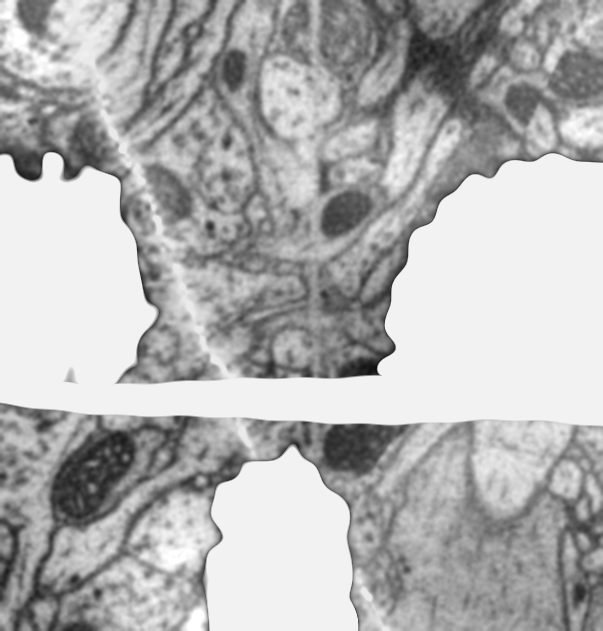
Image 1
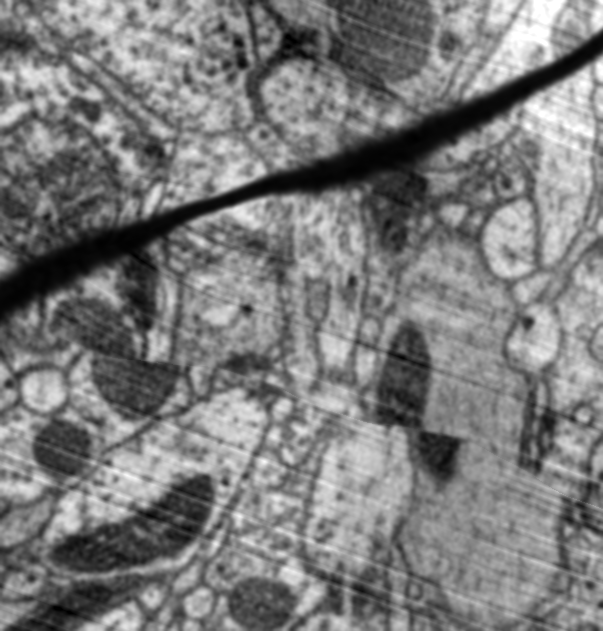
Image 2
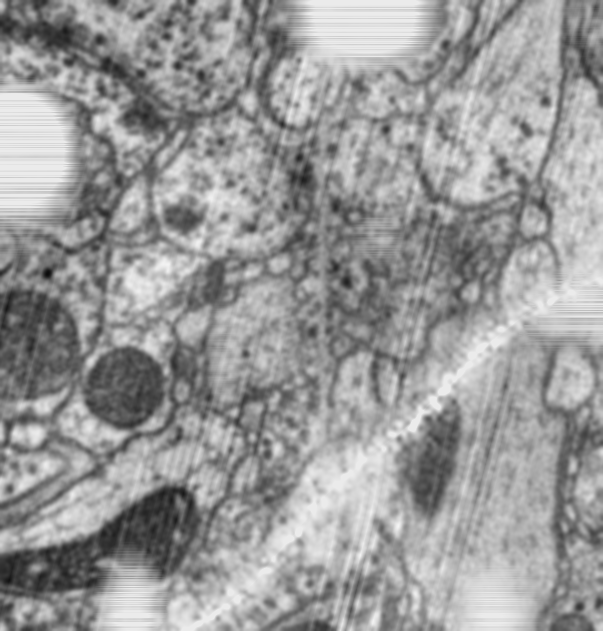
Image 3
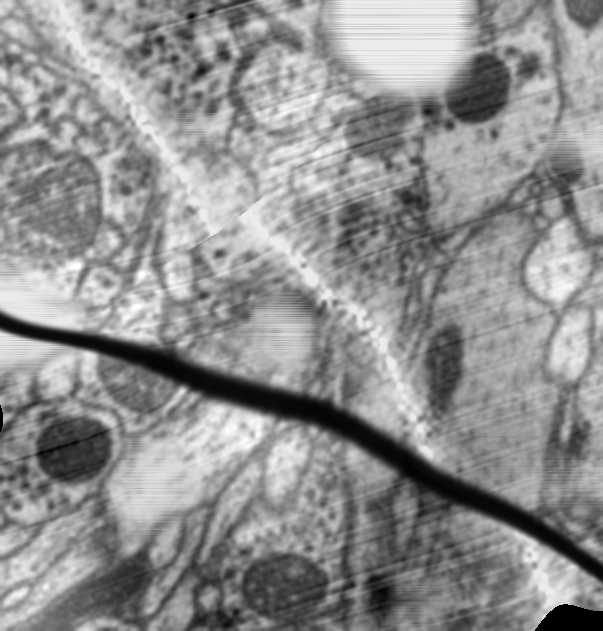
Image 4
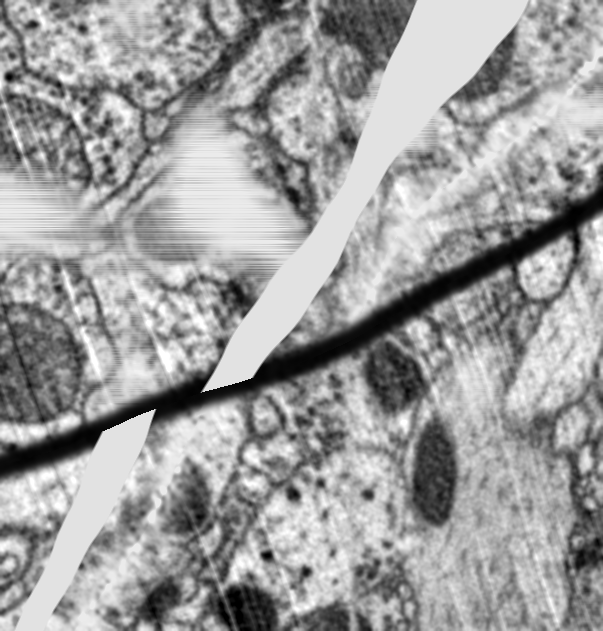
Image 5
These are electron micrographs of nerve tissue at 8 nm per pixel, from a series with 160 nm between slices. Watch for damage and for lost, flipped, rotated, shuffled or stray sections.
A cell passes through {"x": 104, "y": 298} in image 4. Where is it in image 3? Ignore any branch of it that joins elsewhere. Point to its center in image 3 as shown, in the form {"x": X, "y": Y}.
{"x": 131, "y": 211}

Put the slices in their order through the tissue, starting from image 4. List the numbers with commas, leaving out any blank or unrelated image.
4, 2, 3, 5, 1

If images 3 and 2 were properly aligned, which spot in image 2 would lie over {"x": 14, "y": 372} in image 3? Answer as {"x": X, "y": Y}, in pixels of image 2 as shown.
{"x": 26, "y": 335}

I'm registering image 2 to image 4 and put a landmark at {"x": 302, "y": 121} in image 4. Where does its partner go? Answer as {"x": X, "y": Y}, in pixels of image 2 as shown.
{"x": 323, "y": 136}

